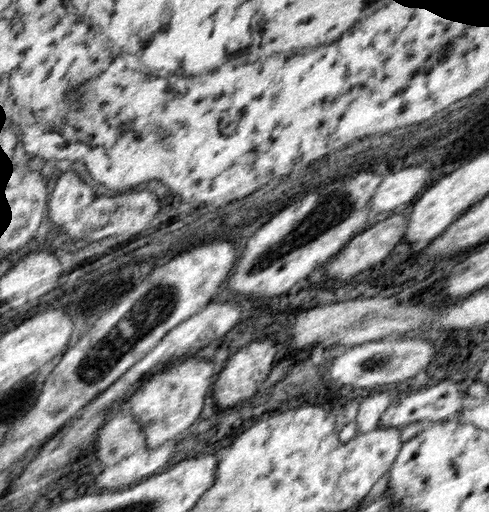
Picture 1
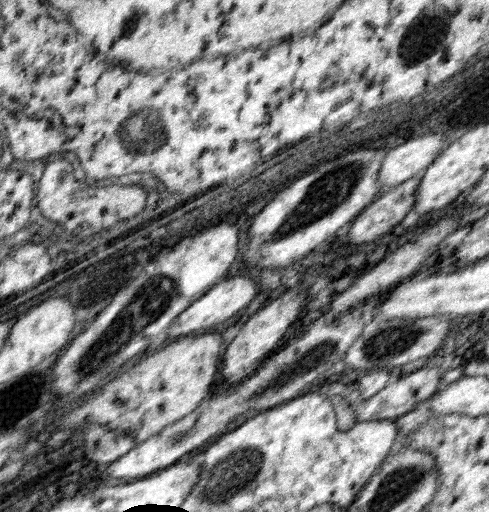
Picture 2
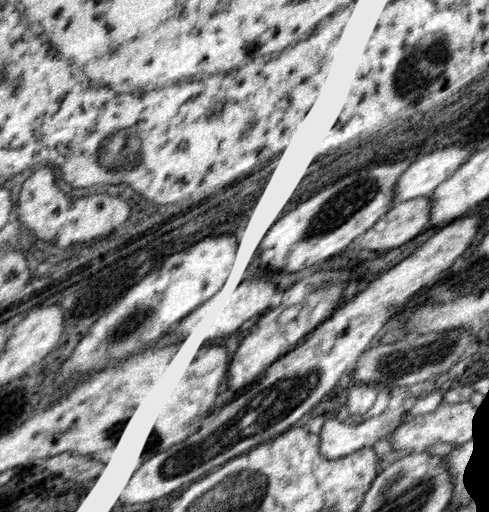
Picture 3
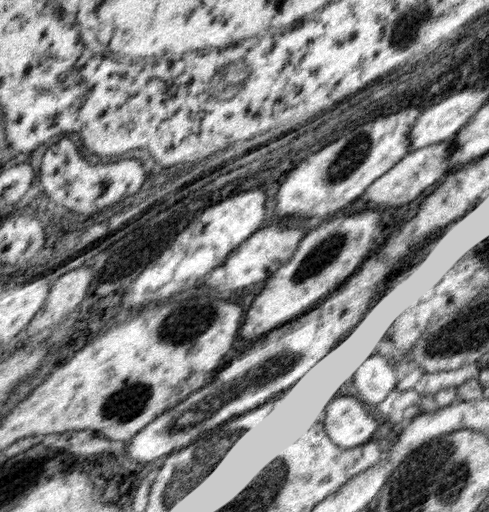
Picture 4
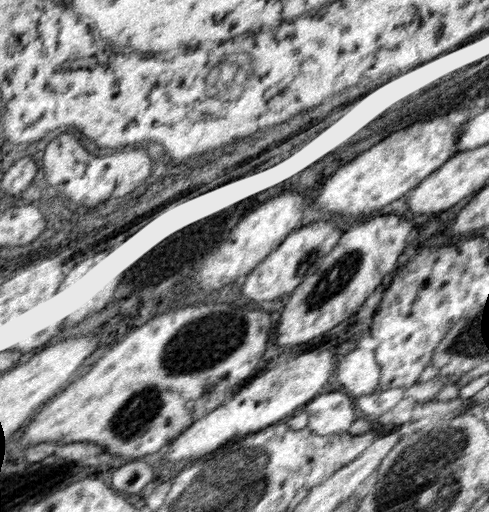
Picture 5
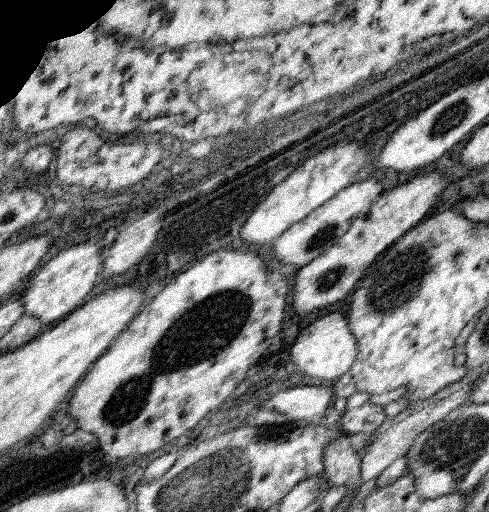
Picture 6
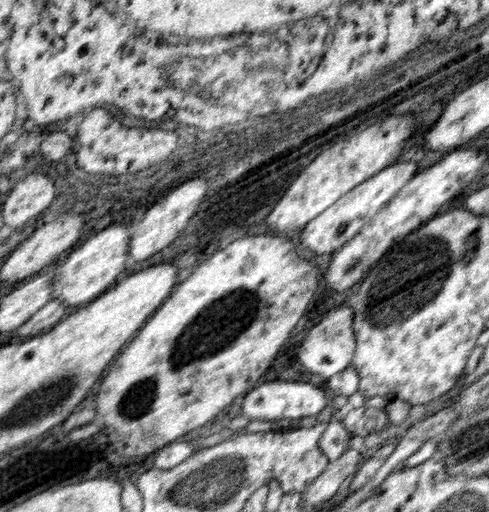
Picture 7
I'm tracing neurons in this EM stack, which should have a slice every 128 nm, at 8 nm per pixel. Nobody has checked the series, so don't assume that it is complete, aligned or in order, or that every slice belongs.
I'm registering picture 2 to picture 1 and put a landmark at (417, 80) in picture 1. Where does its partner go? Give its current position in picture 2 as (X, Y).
(397, 65)

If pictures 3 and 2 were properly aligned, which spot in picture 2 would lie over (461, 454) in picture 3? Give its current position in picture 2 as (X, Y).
(472, 430)

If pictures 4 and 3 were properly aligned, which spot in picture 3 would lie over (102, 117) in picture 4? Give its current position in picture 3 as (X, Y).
(88, 142)

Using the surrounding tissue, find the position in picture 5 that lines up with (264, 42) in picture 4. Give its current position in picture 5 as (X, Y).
(264, 39)

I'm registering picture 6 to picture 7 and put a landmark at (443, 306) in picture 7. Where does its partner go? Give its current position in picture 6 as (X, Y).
(432, 307)

